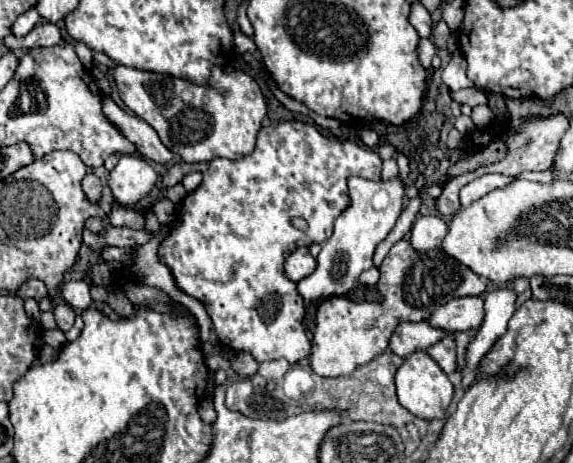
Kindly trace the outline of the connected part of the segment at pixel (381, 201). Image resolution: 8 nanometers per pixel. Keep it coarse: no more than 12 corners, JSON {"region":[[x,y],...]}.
{"region":[[348,177],[350,205],[298,283],[304,301],[350,293],[402,213],[400,179]]}

